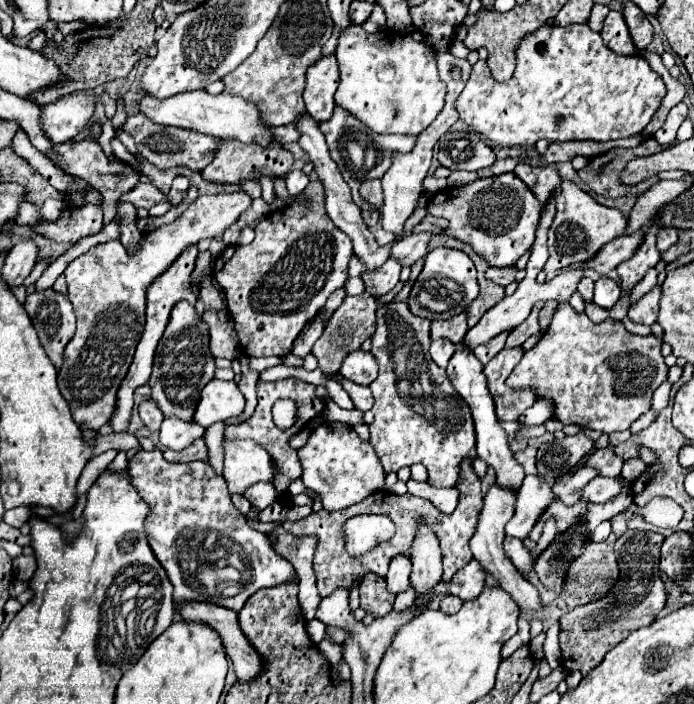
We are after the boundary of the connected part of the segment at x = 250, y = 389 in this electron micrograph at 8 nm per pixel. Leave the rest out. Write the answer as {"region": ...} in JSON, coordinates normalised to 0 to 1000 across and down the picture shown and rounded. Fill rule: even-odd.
{"region":[[[346,506],[343,511],[349,517],[349,540],[343,543],[343,548],[349,554],[349,560],[354,563],[354,582],[352,582],[352,588],[346,594],[331,594],[329,602],[352,599],[354,591],[360,591],[366,585],[366,580],[369,580],[369,543],[372,543],[372,528],[357,526],[357,517],[354,517],[354,509],[352,506]]]}

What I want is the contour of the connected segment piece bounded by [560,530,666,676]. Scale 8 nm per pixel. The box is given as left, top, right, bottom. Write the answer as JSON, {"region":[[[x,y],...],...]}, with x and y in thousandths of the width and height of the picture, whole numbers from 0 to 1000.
{"region":[[[902,753],[885,773],[885,784],[893,801],[893,824],[885,832],[885,841],[876,841],[870,849],[833,861],[816,875],[807,878],[807,923],[810,923],[810,949],[816,955],[836,952],[841,960],[859,949],[870,932],[902,909],[916,892],[934,889],[942,884],[945,872],[957,864],[960,841],[951,824],[951,773],[957,761],[948,756],[931,753]]]}

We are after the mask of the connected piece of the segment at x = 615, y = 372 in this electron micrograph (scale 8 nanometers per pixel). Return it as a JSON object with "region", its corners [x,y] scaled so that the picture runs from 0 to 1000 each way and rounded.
{"region":[[[807,429],[804,440],[795,452],[795,460],[775,483],[769,494],[764,494],[749,517],[732,534],[732,548],[758,551],[769,548],[778,565],[790,565],[798,571],[798,594],[813,602],[830,602],[836,608],[853,608],[865,614],[888,614],[905,611],[914,597],[937,582],[937,568],[942,554],[960,540],[963,520],[951,500],[954,483],[942,474],[922,477],[911,474],[899,466],[893,455],[873,452],[865,460],[856,460],[841,443],[830,443],[818,429]]]}

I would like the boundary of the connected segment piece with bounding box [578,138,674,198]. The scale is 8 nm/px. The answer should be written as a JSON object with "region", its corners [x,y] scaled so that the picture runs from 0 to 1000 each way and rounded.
{"region":[[[931,196],[919,210],[882,210],[865,222],[847,227],[847,233],[833,244],[836,253],[853,267],[853,273],[867,276],[873,281],[896,281],[896,278],[925,278],[937,264],[942,264],[951,253],[937,250],[919,261],[899,261],[896,241],[902,233],[919,222],[937,222],[954,213],[963,213],[971,205],[948,205],[942,196]]]}

